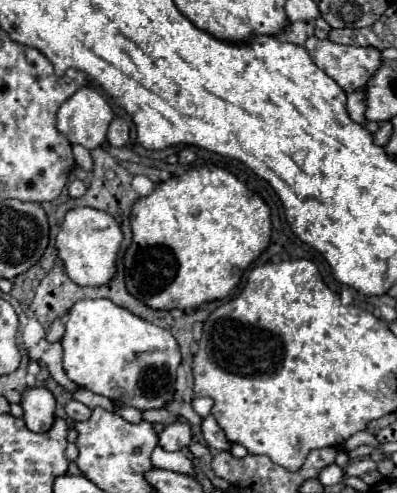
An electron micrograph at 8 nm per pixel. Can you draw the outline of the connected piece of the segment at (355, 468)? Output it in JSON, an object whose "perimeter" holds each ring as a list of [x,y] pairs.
{"perimeter":[[[364,458],[364,460],[358,460],[358,462],[352,462],[348,468],[346,468],[346,474],[348,476],[362,476],[366,472],[370,472],[374,468],[372,460],[370,458]]]}

